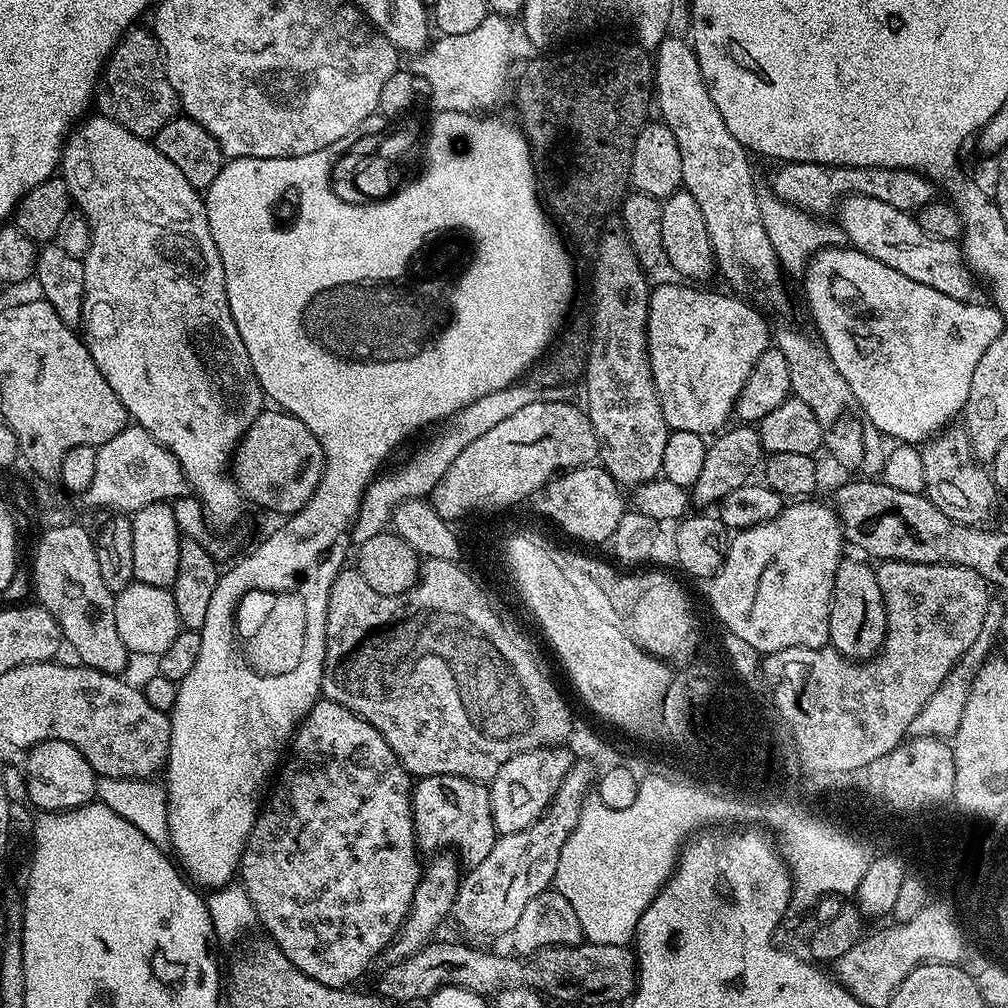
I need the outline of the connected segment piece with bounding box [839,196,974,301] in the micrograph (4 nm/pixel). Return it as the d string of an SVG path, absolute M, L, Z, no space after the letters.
M852 196L848 203L839 209L840 228L848 235L847 243L851 247L870 254L870 258L878 258L878 262L886 262L890 270L898 270L898 274L906 274L906 278L914 278L914 282L922 282L922 286L938 290L938 294L950 294L955 300L973 299L974 277L964 263L959 243L930 238L913 213L898 210L890 206L890 202L878 202L878 198L869 196Z

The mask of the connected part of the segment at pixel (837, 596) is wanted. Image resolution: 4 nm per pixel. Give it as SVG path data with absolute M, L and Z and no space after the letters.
M841 559L838 574L834 574L832 605L828 619L828 644L838 649L846 658L857 662L871 660L886 638L886 606L878 586L876 568L863 559Z

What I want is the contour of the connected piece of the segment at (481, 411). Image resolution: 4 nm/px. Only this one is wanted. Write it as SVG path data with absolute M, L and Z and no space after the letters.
M517 382L511 388L494 390L494 394L478 398L478 402L466 406L451 417L446 424L448 429L438 433L425 448L418 449L405 464L398 465L393 472L385 471L373 480L364 492L364 500L360 503L356 520L352 523L351 543L358 546L366 542L366 538L374 538L374 534L385 531L389 527L395 508L407 500L431 497L434 486L438 486L442 474L450 470L454 458L458 458L458 454L462 454L462 450L466 450L466 446L474 442L474 438L482 438L486 430L498 426L498 422L503 422L505 418L510 418L510 414L522 410L522 406L530 406L530 402L569 402L573 399L573 389L563 384L541 388L532 382L524 383Z

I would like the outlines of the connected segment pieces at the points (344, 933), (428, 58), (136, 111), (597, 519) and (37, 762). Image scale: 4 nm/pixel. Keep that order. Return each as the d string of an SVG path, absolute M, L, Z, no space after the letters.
M317 700L316 705L300 721L300 727L296 729L290 741L290 751L271 785L266 803L261 807L260 814L250 830L244 853L240 855L238 880L254 906L257 921L262 928L264 924L265 930L269 932L265 933L272 943L279 946L282 954L286 954L286 958L290 958L290 962L294 962L294 966L298 966L302 974L314 978L314 982L322 982L322 986L348 988L355 985L352 983L375 962L376 955L379 952L381 955L395 940L397 932L408 916L414 890L422 875L422 860L419 860L421 857L418 855L416 831L412 821L412 786L413 781L396 759L394 750L390 750L386 738L382 738L380 731L370 726L361 716L355 716L350 709L333 700Z
M490 14L466 34L437 35L430 47L419 53L420 68L432 95L436 112L484 114L496 104L500 90L508 80L508 67L523 54L526 41L523 31L512 25L507 16Z
M133 26L124 33L122 39L116 43L116 49L108 55L108 60L104 63L104 70L100 73L100 78L96 86L94 104L99 115L108 116L118 126L130 130L130 134L143 136L145 138L155 138L158 130L166 126L166 122L175 120L178 115L178 101L174 86L170 86L170 78L164 69L164 53L160 51L160 43L155 35L147 27Z
M585 466L553 476L531 497L530 504L536 507L538 515L553 520L566 535L600 544L611 541L614 526L618 526L618 518L626 511L623 494L621 485L603 466Z
M47 740L27 749L26 756L28 756L28 761L22 764L22 768L27 777L28 804L31 807L36 807L36 810L40 812L69 812L96 800L97 774L90 766L90 762L86 762L86 758L82 758L80 751L70 742Z

